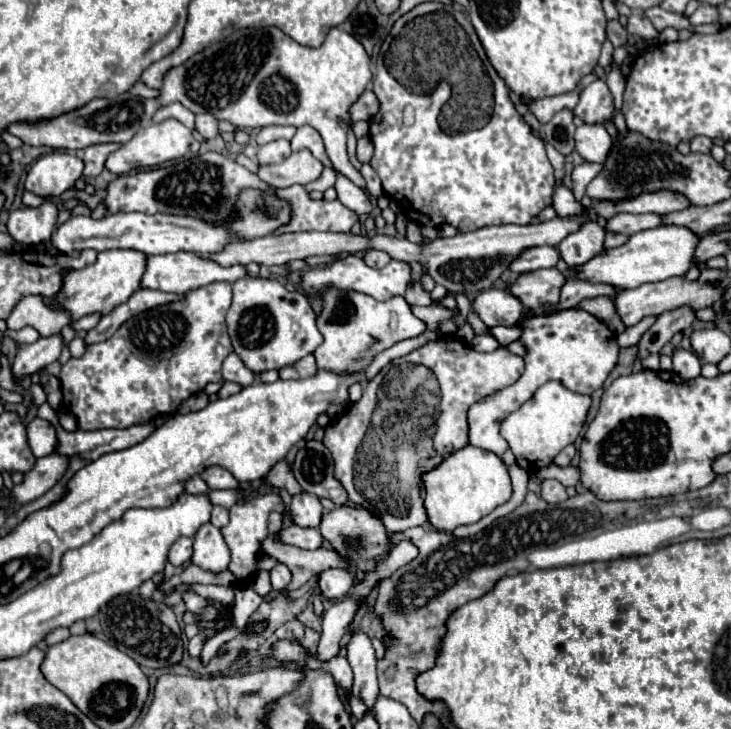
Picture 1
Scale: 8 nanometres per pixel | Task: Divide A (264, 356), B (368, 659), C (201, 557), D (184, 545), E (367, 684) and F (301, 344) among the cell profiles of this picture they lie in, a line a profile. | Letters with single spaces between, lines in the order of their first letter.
A F
B E
C
D

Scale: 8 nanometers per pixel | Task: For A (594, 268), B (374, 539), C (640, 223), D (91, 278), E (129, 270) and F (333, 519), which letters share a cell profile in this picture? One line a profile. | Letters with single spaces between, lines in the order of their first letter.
A
B F
C
D E

